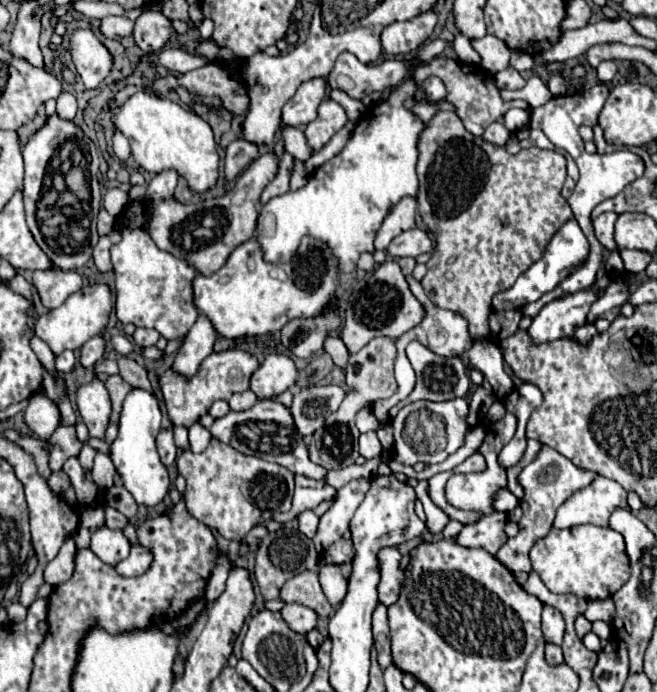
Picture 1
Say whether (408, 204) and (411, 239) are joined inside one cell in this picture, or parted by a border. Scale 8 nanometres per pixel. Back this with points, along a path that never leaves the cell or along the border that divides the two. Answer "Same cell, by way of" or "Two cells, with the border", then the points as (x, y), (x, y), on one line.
Two cells, with the border (387, 251), (388, 246), (390, 246), (396, 236), (406, 232), (406, 230), (413, 230), (419, 225)

